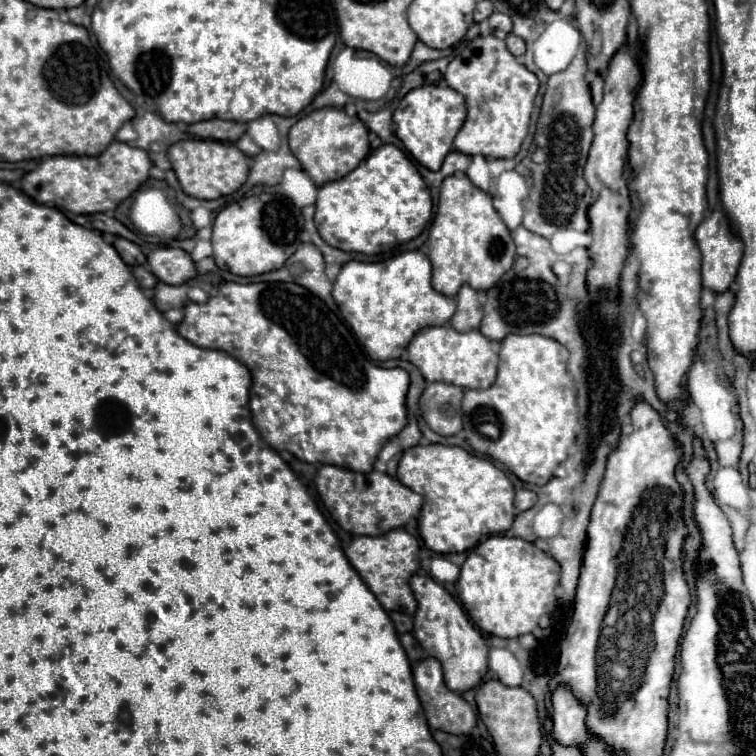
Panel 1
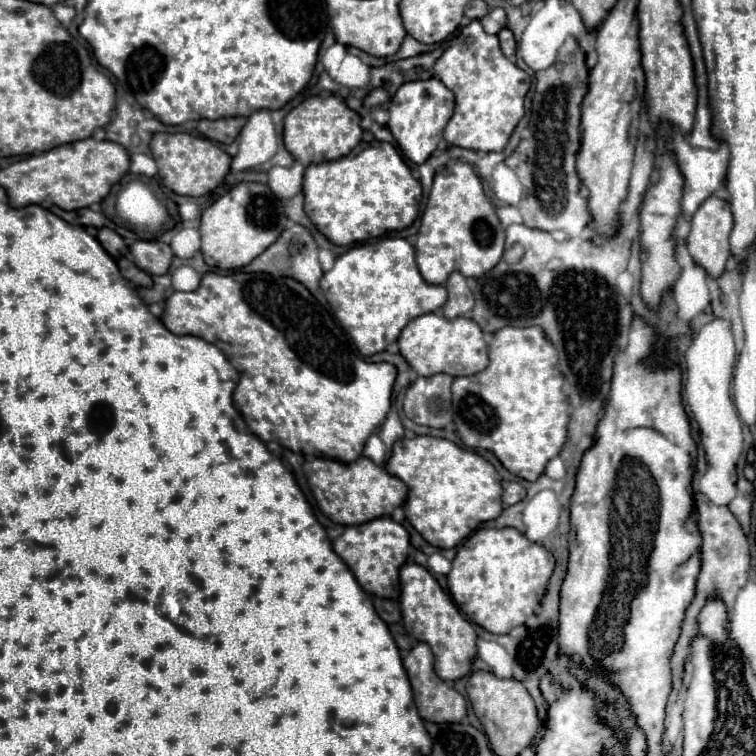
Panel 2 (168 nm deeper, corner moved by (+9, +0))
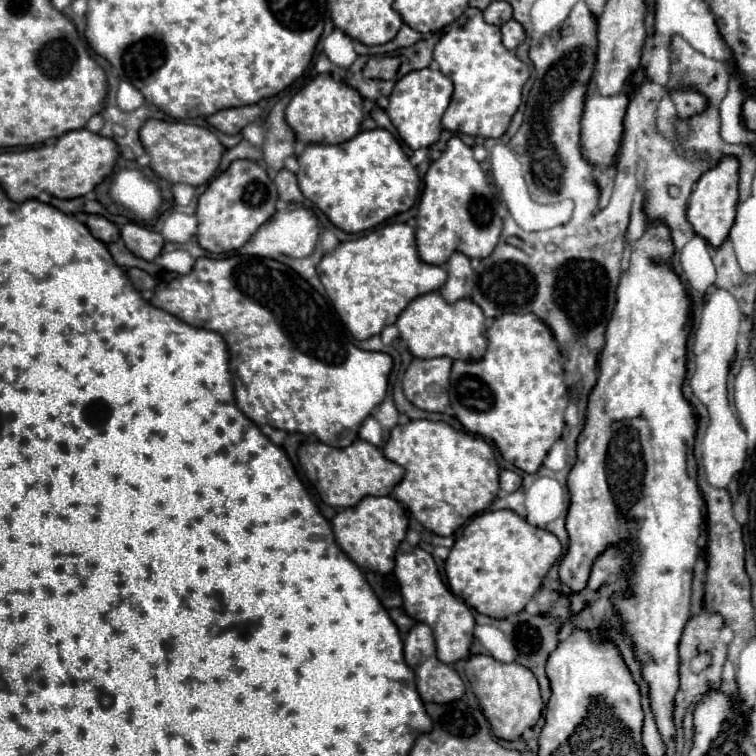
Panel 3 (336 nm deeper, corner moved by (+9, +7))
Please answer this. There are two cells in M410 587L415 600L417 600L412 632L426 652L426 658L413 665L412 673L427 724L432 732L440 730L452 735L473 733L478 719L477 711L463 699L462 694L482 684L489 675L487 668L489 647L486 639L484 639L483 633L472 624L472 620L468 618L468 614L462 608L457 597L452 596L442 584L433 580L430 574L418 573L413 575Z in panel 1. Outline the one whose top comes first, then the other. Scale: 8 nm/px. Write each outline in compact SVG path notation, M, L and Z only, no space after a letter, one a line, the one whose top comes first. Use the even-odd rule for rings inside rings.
M418 573L410 580L410 587L417 600L413 634L426 652L426 656L441 662L448 689L463 694L487 679L489 647L483 633L472 624L457 597L452 596L430 574Z
M426 656L416 665L413 665L412 673L417 695L432 732L440 730L452 735L468 735L475 731L478 719L477 711L463 699L462 694L448 689L441 662L433 657Z

